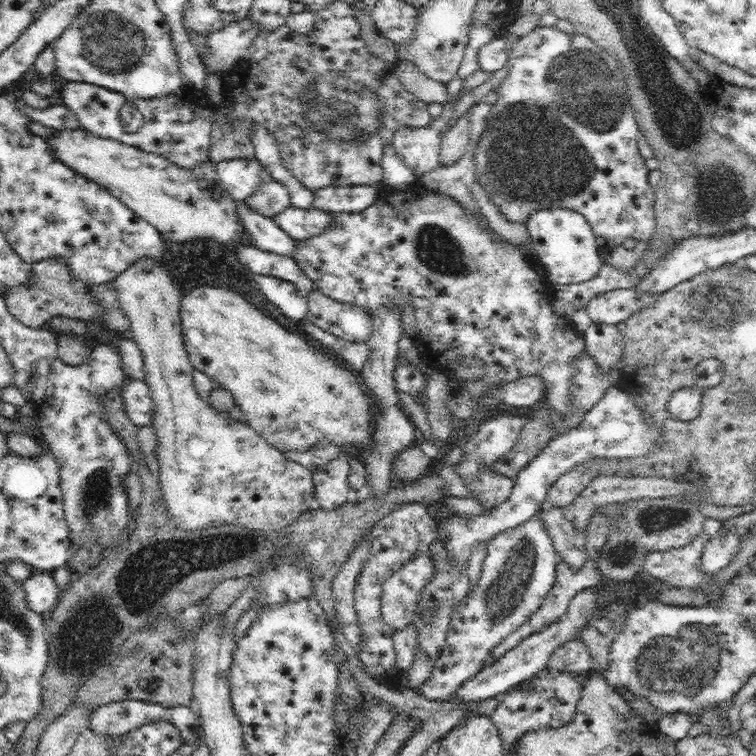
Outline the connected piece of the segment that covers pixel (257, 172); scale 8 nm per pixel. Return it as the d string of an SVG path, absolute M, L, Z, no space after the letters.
M230 158L215 164L217 181L237 201L244 201L256 192L260 183L270 180L270 175L256 158Z

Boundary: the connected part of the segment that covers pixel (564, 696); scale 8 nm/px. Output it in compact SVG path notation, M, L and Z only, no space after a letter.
M544 667L530 680L516 686L514 692L506 691L498 697L499 705L490 717L499 730L504 750L516 748L514 744L520 740L520 736L524 736L530 730L562 728L568 722L572 722L584 685L576 673L550 671Z

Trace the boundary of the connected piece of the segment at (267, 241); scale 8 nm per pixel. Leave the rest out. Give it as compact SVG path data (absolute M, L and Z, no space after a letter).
M247 204L238 206L240 223L248 231L250 242L260 250L294 256L296 240L286 234L272 218L256 213Z

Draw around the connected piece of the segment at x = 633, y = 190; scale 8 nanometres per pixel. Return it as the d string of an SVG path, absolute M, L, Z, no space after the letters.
M536 27L532 32L525 34L513 44L509 56L510 67L506 78L502 80L497 92L497 101L492 105L485 131L481 134L478 146L475 150L475 175L477 182L487 192L487 196L498 206L498 210L504 218L512 223L527 224L530 212L534 210L552 208L566 208L579 212L585 216L585 220L593 230L598 246L614 248L623 244L626 238L634 238L636 241L647 241L656 227L654 192L655 188L648 183L648 174L651 171L646 167L644 159L638 151L636 139L640 135L638 122L636 122L634 109L632 108L625 75L616 61L616 58L605 52L601 47L585 34L575 32L564 33L553 27Z

